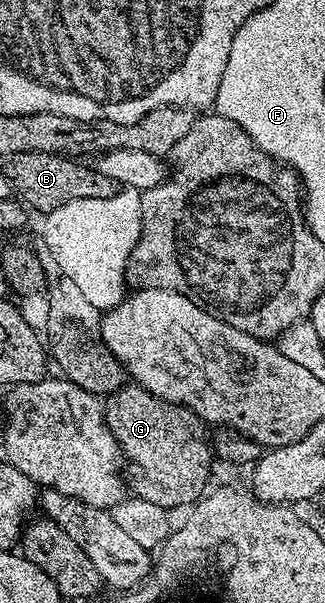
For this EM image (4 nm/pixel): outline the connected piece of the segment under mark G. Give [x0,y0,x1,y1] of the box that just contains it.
[103,384,213,512]

